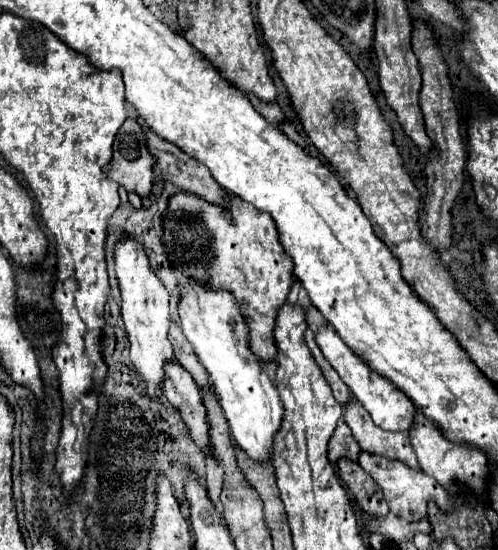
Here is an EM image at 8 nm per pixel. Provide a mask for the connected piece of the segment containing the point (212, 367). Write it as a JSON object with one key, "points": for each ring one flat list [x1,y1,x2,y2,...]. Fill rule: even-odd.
{"points":[[188,278,180,284,180,326,192,344,196,358,206,368,210,384,220,398,220,406,230,424,232,438,254,460,268,460,272,454,272,436,276,434,284,408,274,382,260,368,258,358,248,348,248,328,244,316,230,292,212,292]]}

